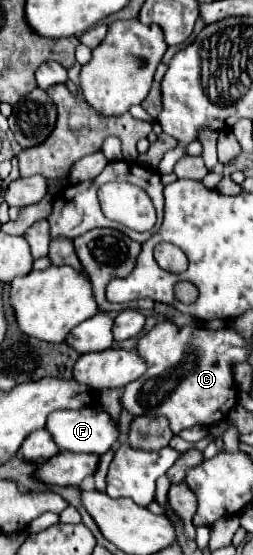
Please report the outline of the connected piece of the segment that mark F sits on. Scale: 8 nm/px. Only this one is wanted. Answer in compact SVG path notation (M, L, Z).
M83 408L83 410L63 410L53 412L47 420L47 430L53 434L57 446L65 452L87 452L87 454L105 454L119 438L119 424L103 410Z

